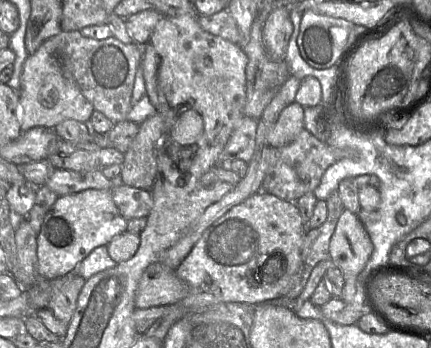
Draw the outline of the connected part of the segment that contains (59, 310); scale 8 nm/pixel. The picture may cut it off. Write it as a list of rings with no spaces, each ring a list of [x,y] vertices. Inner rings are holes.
[[[68,273],[47,281],[50,282],[51,286],[49,308],[57,319],[69,324],[76,309],[78,296],[86,279],[79,274]]]

